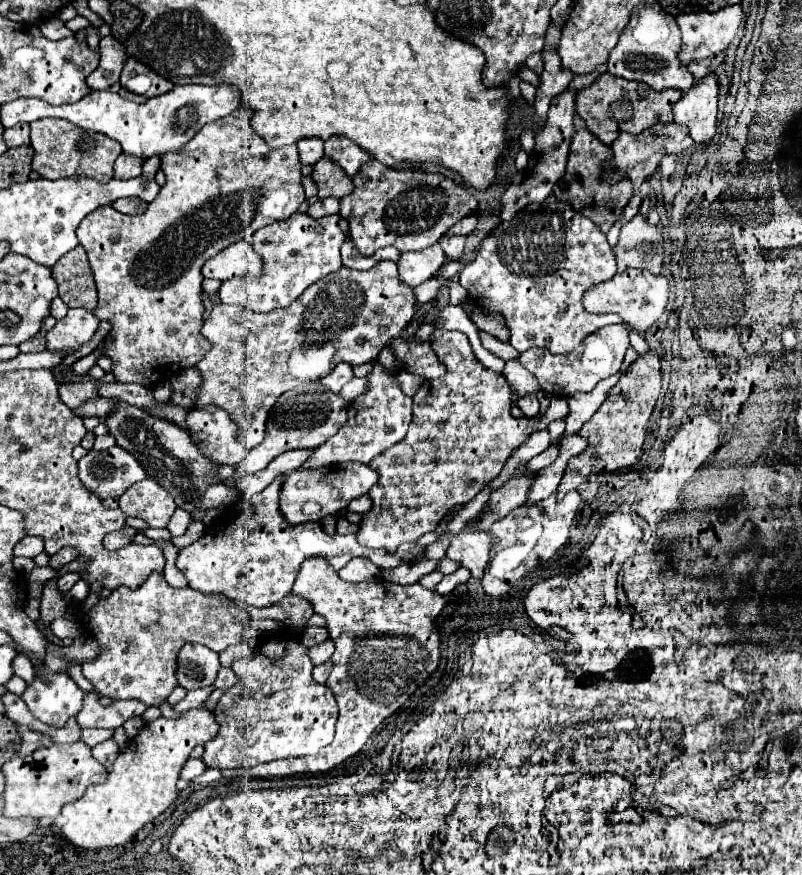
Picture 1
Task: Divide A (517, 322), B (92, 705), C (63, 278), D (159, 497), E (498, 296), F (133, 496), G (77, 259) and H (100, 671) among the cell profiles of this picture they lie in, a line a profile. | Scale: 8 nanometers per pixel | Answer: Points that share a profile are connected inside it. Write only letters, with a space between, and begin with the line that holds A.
A E
B
C G
D F
H

